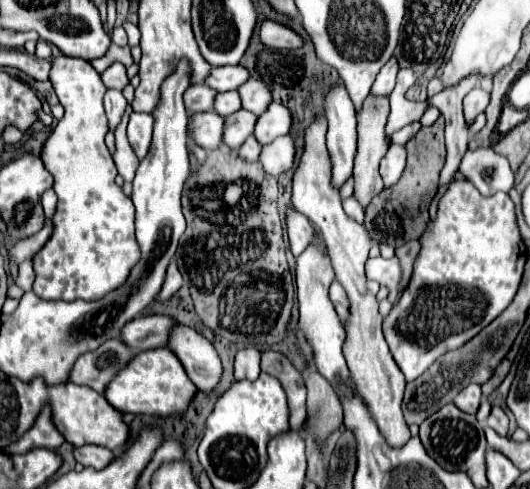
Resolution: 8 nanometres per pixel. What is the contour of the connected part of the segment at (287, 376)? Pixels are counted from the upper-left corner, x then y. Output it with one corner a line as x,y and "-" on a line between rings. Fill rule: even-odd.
278,351
262,353
262,371
268,375
274,375
282,383
288,395
290,427
294,431
302,431
304,421
306,421
306,385
304,385
300,371
290,363
286,355

